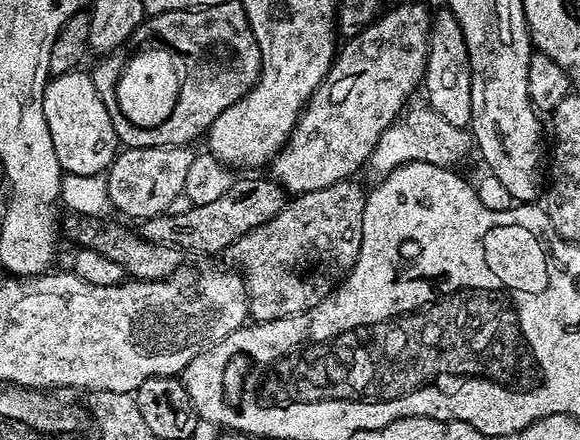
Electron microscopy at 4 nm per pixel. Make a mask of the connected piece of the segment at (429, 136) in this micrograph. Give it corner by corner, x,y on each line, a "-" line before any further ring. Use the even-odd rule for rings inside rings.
429,107
423,109
407,108
393,125
384,131
381,141
374,148
372,166
378,175
393,172
400,165
406,165
415,159
421,159
433,165
458,167
462,157
472,153
472,137
469,132
446,125
444,119
436,115
436,111

